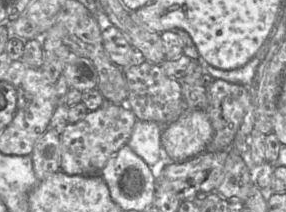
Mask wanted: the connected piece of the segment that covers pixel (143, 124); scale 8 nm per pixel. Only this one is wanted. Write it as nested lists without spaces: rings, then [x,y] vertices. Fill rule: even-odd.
[[[136,120],[127,142],[132,151],[156,171],[162,170],[163,165],[174,163],[166,156],[161,146],[162,130],[163,126],[156,122]]]

